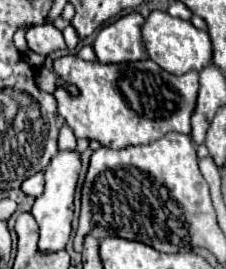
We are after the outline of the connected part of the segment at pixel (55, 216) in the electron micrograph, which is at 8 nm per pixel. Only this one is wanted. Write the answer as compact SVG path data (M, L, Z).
M58 151L44 173L46 173L46 189L40 197L34 199L30 213L34 215L40 227L38 249L54 253L64 249L70 237L70 225L72 225L72 213L74 213L74 191L76 191L76 181L80 173L80 155L76 151Z

